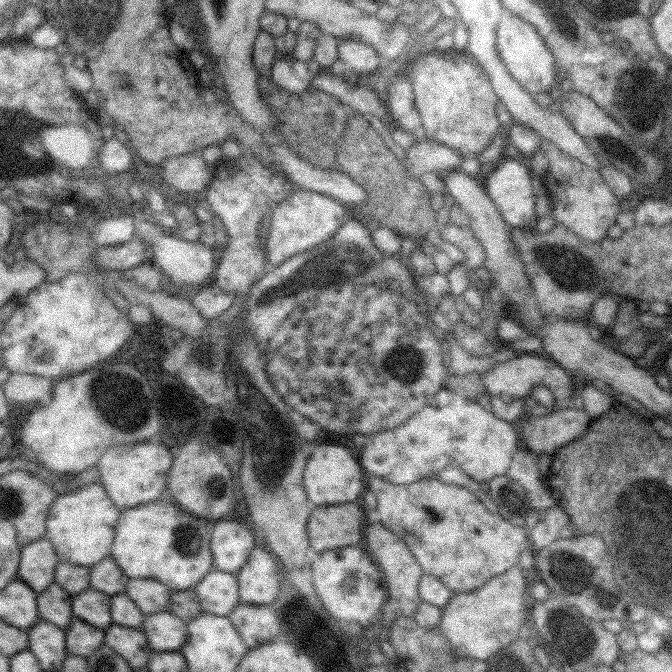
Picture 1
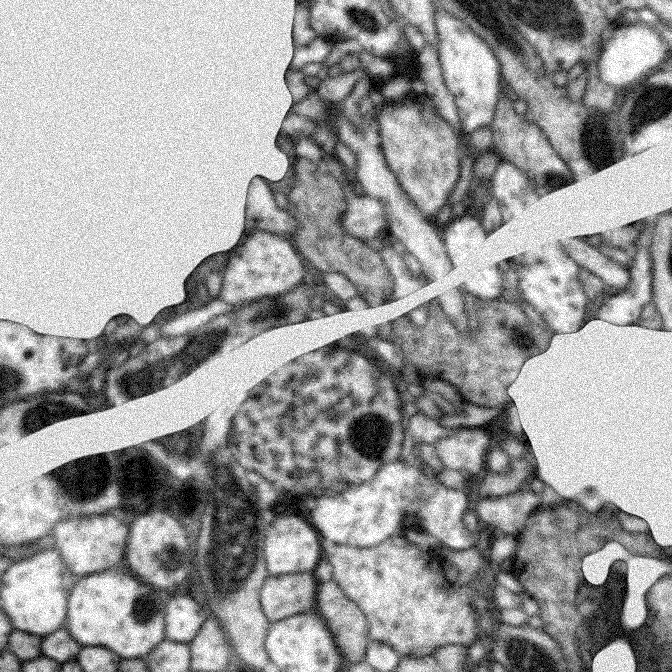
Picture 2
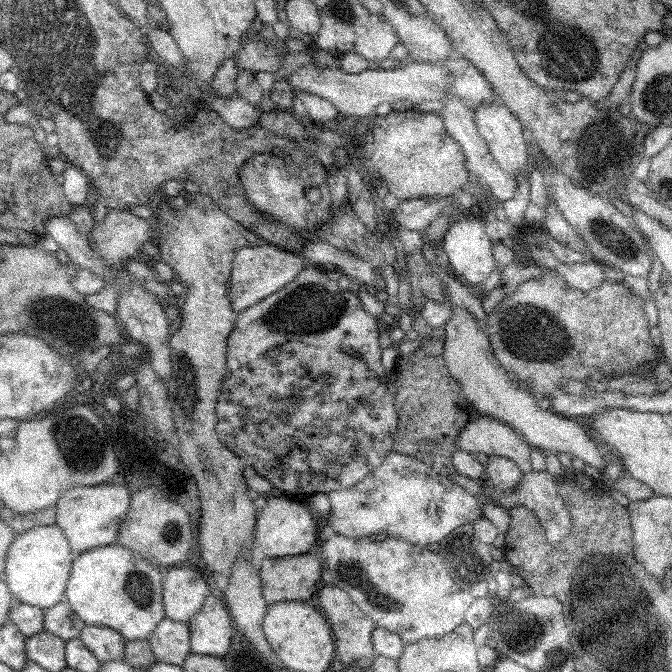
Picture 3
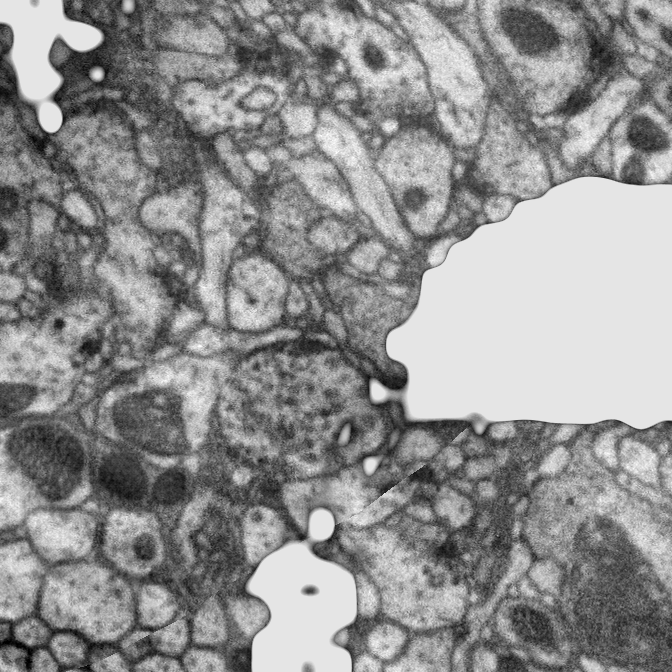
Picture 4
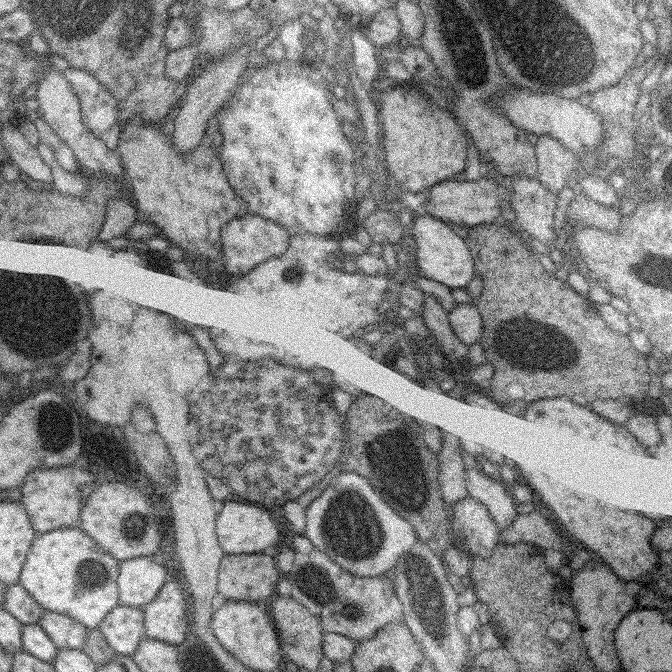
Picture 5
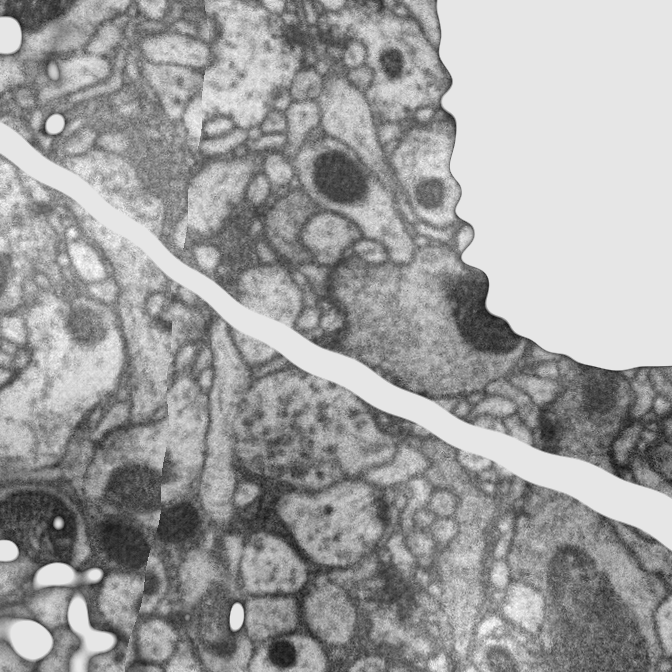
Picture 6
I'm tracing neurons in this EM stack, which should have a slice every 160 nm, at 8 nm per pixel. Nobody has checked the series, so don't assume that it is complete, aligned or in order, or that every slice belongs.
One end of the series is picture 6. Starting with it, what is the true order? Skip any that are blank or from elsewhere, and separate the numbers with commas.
6, 4, 2, 1, 3, 5

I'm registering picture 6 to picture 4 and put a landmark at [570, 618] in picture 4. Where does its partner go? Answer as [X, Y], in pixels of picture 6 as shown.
[547, 657]

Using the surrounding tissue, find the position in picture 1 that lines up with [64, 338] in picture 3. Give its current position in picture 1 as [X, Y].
[106, 293]

